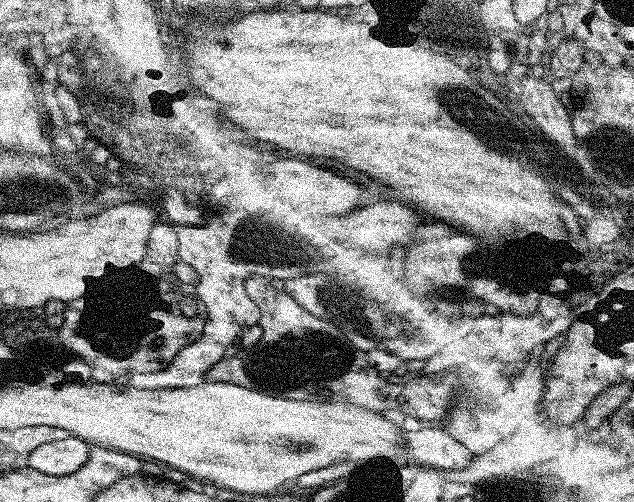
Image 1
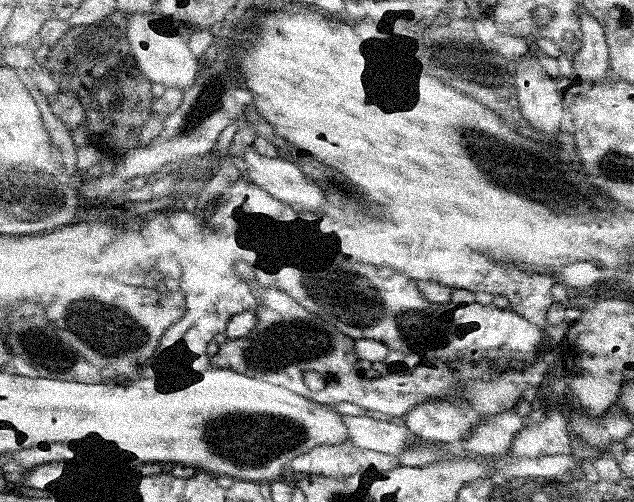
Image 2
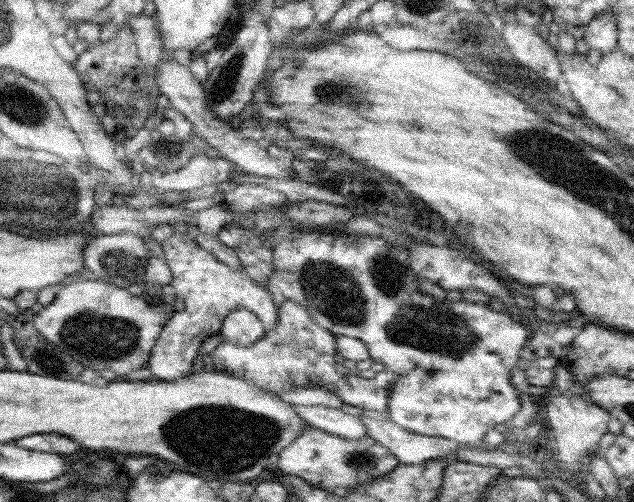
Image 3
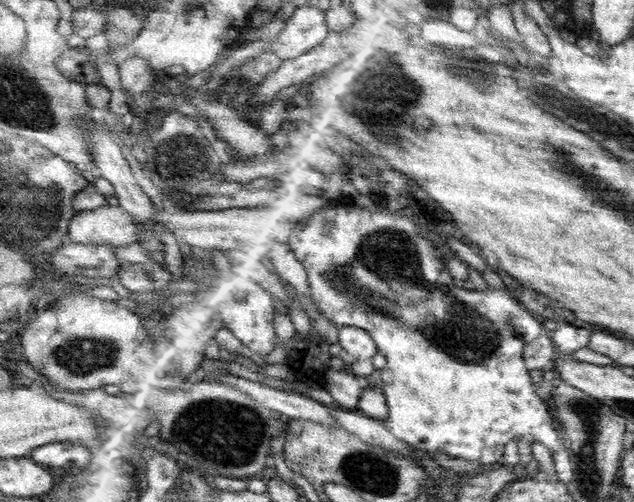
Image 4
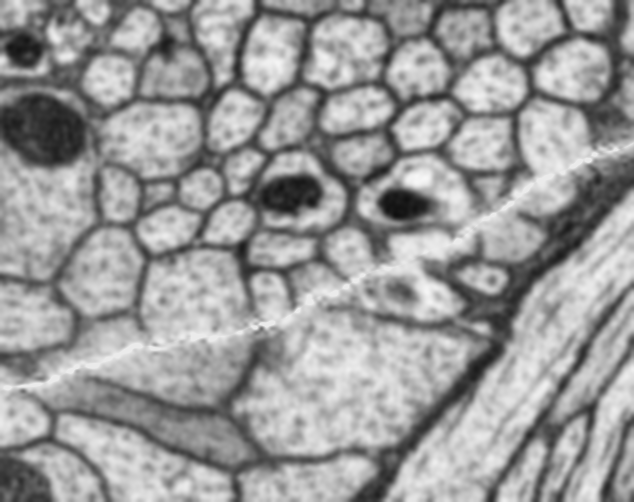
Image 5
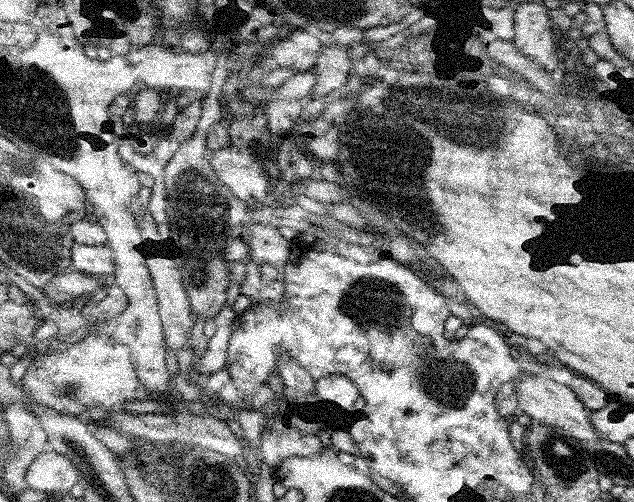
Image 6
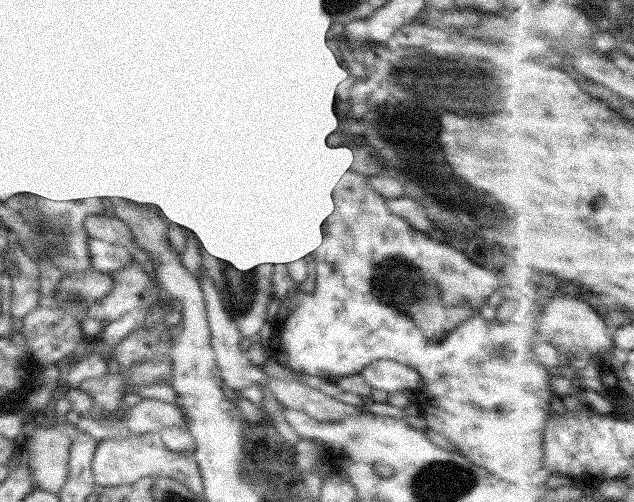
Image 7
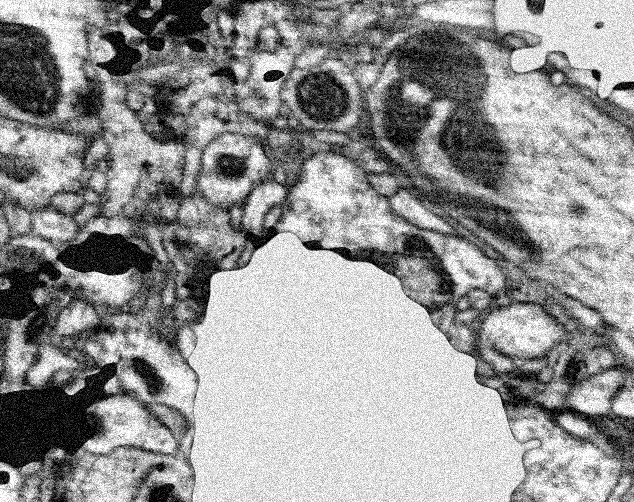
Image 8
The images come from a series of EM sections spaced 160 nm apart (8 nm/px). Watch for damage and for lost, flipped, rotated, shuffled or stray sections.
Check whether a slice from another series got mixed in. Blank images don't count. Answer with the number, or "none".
5

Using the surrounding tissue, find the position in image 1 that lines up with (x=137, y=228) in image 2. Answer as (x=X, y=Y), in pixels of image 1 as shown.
(x=154, y=225)

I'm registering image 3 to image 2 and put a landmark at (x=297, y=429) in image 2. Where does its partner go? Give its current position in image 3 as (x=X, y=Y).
(x=283, y=427)

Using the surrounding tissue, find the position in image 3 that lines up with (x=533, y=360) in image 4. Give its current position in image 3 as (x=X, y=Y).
(x=524, y=362)

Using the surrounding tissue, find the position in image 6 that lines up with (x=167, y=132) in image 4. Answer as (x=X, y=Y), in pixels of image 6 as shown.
(x=175, y=153)

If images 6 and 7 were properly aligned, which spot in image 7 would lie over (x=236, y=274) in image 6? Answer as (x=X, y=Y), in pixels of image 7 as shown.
(x=270, y=273)

